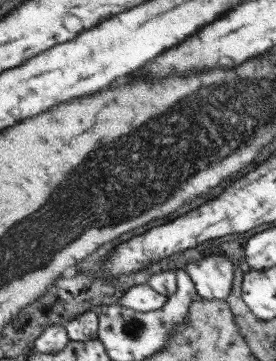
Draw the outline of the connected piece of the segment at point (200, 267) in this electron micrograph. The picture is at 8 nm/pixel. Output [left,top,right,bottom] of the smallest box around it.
[185,256,233,300]

